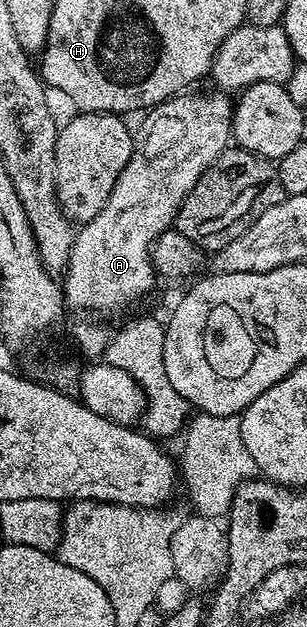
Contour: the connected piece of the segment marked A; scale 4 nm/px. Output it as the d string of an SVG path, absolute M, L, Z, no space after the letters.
M213 90L210 96L178 94L171 99L148 109L140 117L141 125L133 132L131 158L119 174L103 210L87 223L76 229L73 242L69 245L67 259L63 265L63 277L59 287L66 305L81 312L113 312L125 308L145 296L153 288L155 269L153 266L153 244L164 232L174 227L177 209L185 201L185 195L207 170L209 164L231 144L233 130L234 101L224 91Z

